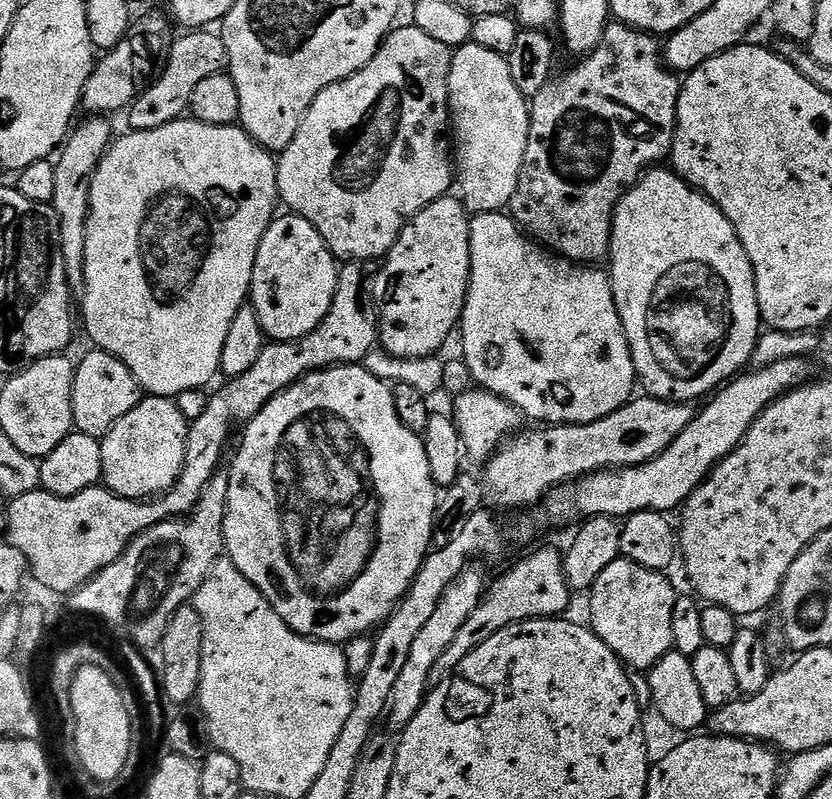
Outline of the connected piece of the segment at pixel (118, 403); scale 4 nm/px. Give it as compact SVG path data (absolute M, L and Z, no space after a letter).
M91 350L75 365L72 378L72 423L75 431L102 438L142 399L142 389L134 374L117 356Z

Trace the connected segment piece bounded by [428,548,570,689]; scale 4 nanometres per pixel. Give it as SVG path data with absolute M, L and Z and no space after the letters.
M544 548L541 552L518 561L501 580L496 580L493 584L491 581L474 614L470 614L462 630L454 634L454 642L450 642L446 654L441 654L438 662L434 662L428 679L429 689L437 688L462 662L462 658L466 658L466 654L478 650L478 646L482 646L486 638L498 634L498 630L511 624L521 624L524 620L556 618L567 613L564 611L568 608L568 595L570 589L564 573L564 558L559 551L556 553L552 548Z

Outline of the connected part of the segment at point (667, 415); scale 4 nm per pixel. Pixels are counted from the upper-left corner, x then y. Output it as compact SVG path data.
M644 394L639 398L633 398L623 404L614 414L610 414L601 420L595 420L589 424L562 424L548 426L544 432L524 432L513 435L504 441L496 450L495 459L508 460L505 464L493 463L492 469L486 476L486 488L492 500L501 509L516 508L512 510L528 510L531 504L539 505L544 497L556 487L557 484L566 484L569 480L575 480L587 476L589 472L607 472L614 468L633 468L639 464L646 464L658 454L662 454L686 430L694 415L691 403L678 404L667 400L653 400L651 396Z

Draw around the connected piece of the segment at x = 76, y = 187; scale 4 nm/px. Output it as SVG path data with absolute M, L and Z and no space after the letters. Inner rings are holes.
M90 118L80 129L69 135L59 153L60 160L56 164L54 174L54 198L51 205L60 223L60 245L62 258L66 266L68 287L73 293L84 291L84 259L86 258L86 226L88 225L88 211L90 210L90 190L92 189L92 175L100 165L100 160L108 153L113 143L112 128L104 118Z

